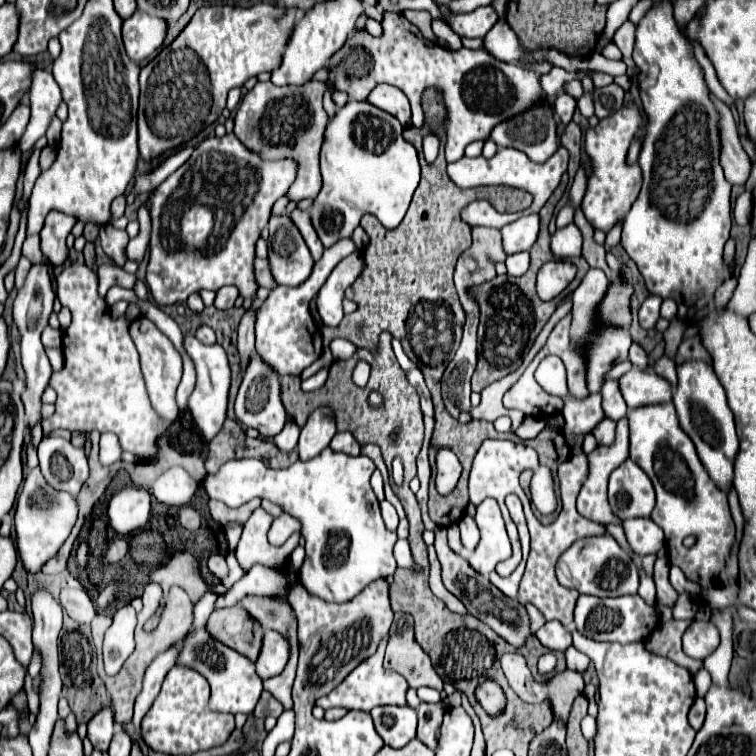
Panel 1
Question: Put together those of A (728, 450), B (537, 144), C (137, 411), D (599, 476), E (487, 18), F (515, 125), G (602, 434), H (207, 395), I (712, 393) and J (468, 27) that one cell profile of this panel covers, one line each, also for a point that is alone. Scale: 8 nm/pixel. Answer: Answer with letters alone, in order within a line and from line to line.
A I
B F
C
D
E J
G
H

